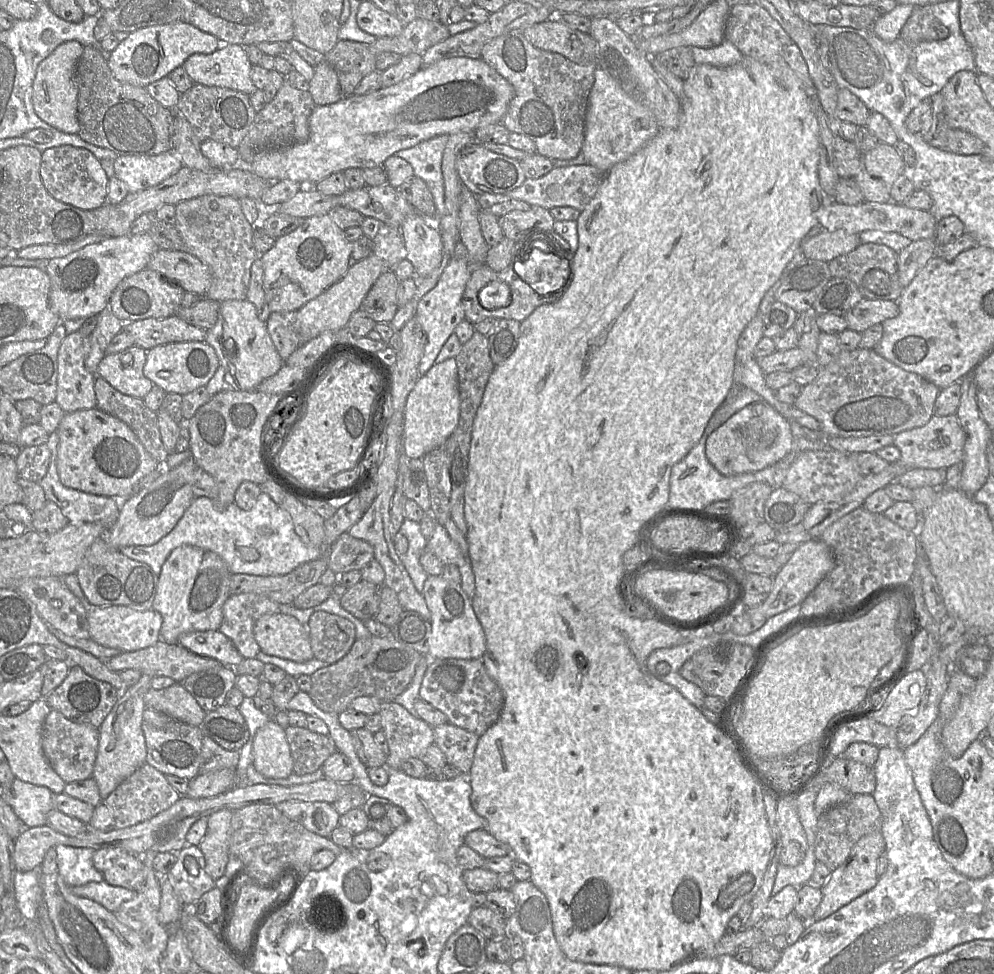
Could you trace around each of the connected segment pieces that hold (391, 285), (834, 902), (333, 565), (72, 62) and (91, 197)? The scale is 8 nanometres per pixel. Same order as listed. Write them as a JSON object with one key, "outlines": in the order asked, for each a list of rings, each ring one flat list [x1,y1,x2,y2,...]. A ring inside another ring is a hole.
{"outlines":[[[393,270,383,272,363,299,360,309,376,323,390,323,398,310,399,282]],[[875,830,860,838,853,846,846,861,832,871,829,880,821,888,821,903,808,922,818,922,829,917,841,907,871,890,878,881,877,864,884,850,885,841,881,830]],[[341,534,328,550,328,568,336,574,360,570,374,558,373,547,366,541]],[[71,40,60,44,39,63,32,84,31,100,36,115,56,130,66,134,79,132,78,87,74,81,74,70,82,53,83,46,78,41]],[[70,145,41,153,40,177,46,191,56,200,82,210,93,210,106,201,108,181,100,161,88,150]]]}

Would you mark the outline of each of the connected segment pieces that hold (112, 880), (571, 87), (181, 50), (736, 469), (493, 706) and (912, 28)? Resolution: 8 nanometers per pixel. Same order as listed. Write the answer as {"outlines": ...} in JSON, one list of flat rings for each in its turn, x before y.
{"outlines":[[[122,852,103,872,103,877,112,886,139,891,145,882,145,864,138,859,137,854]],[[512,30,490,40,482,48,481,59,513,87,514,96,500,122,508,131,531,139,536,146,536,153,550,160,573,159,581,152,588,97,594,83,594,71,597,68,596,61,581,65,560,54,536,48,525,39,521,30]],[[186,22,153,25,130,33,109,54,107,62,112,74,120,81,146,87,181,67,192,54,211,54,221,42,213,35,203,32]],[[766,401,747,405,714,430,706,440,705,454,725,476,757,472,776,464,791,450,790,421]],[[430,659,419,689,419,698,443,712,450,724,481,736,499,718,504,696,488,675,482,660]],[[930,5,914,6,902,27,899,38,909,47,920,42,944,40,949,30,931,12]]]}

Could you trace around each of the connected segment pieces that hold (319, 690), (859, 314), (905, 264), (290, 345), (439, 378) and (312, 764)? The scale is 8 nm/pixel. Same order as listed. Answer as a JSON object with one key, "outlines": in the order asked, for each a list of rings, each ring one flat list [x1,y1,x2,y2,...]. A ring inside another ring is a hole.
{"outlines":[[[390,635,358,638,343,658,311,675,312,687,308,694,320,710,334,714,347,710,351,702,361,696,394,702,395,697,411,683,422,658,421,653,401,644]],[[863,298,844,314,848,329,862,333,867,328,881,324,884,320,899,314,899,307,893,300,869,300]],[[935,239,912,241,897,254,898,278,902,287,907,287,923,266,935,256]],[[297,311,271,312,266,327,283,362,300,347]],[[455,358,434,364,420,376,410,391,404,409,403,452,410,458,423,458,441,446,455,430,460,412,458,369]],[[290,725,285,731,293,758,293,773,297,775,315,772,329,756,338,751,330,735,324,736,308,728]]]}

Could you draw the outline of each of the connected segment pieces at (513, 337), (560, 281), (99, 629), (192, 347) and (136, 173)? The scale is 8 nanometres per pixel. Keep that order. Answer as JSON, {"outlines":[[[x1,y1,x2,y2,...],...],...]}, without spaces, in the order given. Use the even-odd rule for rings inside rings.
{"outlines":[[[499,319,488,337,489,353,494,365,500,365,514,352,521,322,513,319]],[[542,241,535,245,530,243,522,258,528,258,523,262,519,259,513,268,515,273,526,282,536,293,540,295,551,294,564,289,571,279,571,269,568,260,555,254,558,246,550,245]],[[87,599,85,611,90,639,102,646,118,649,121,652,132,652,147,648,160,640,163,619,153,609,141,612,123,605,95,606]],[[205,341,174,342,147,351,143,374,165,393,185,395,199,387,205,387,219,366,215,350]],[[175,151,157,155,119,155,113,165,115,176,127,185,129,192,155,186,183,166]]]}

